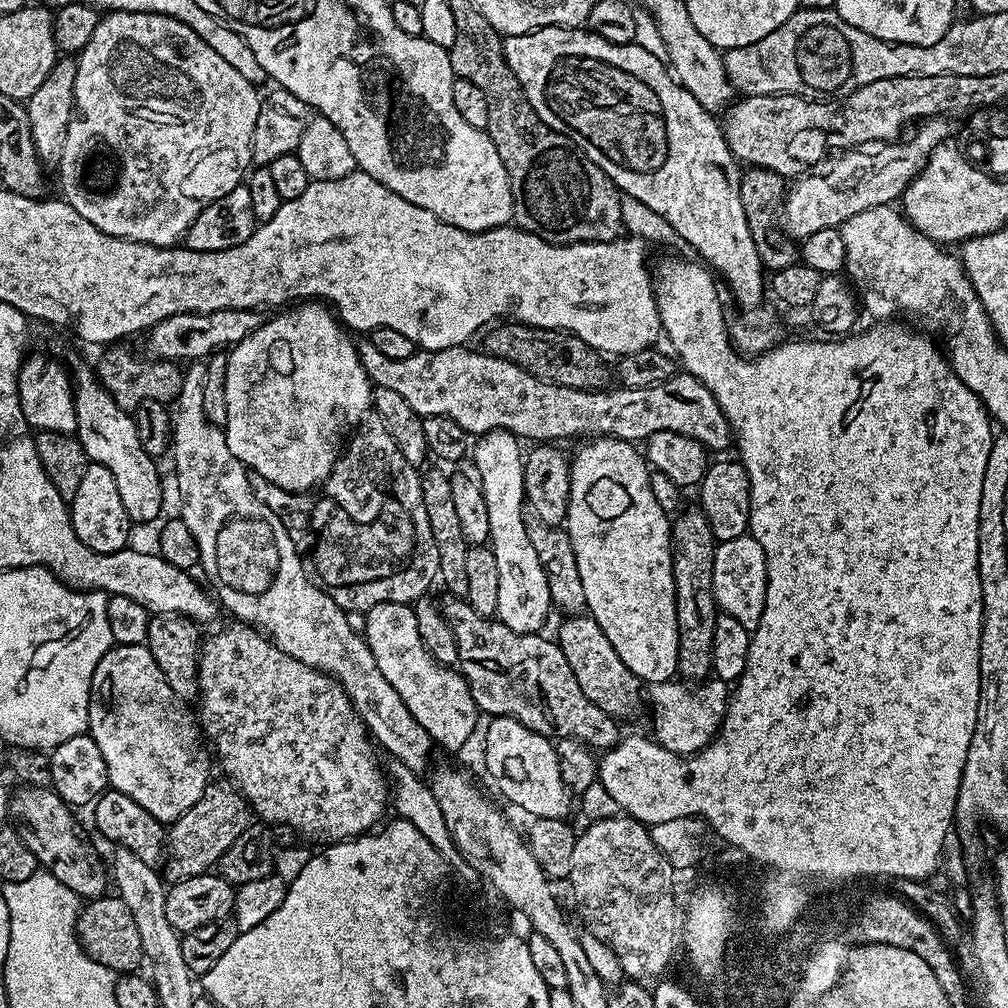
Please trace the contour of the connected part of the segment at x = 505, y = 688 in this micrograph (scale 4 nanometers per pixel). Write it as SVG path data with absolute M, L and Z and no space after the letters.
M451 594L445 595L445 600L439 601L442 614L448 620L450 630L454 630L454 642L458 642L458 671L464 676L469 684L470 694L474 702L477 704L479 711L489 716L509 716L518 722L522 722L522 726L526 726L530 730L534 730L538 734L547 736L549 740L555 742L557 740L567 740L569 737L573 740L581 740L593 750L607 750L616 747L622 739L622 731L618 725L617 717L612 716L606 710L602 710L598 706L594 706L594 702L590 702L590 698L586 698L586 694L582 694L582 686L578 686L578 678L574 678L574 670L570 670L570 662L566 662L566 654L562 654L559 643L555 639L547 640L544 634L533 634L530 632L515 632L510 630L510 626L506 626L498 618L485 618L477 614L474 606L468 604L467 599L457 598Z

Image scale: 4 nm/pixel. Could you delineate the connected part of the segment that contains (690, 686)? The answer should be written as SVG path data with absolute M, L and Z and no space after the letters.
M719 678L697 682L671 679L649 685L646 696L650 698L652 710L653 739L675 757L696 755L711 744L719 732L726 715L729 694L729 683Z

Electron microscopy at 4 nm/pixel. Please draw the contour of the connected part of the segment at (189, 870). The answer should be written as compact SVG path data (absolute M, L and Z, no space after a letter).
M213 779L204 787L202 798L198 798L190 810L171 821L166 832L166 863L162 868L165 881L175 882L211 873L219 865L222 854L234 846L238 834L253 823L254 813L239 788L227 779L219 779Z

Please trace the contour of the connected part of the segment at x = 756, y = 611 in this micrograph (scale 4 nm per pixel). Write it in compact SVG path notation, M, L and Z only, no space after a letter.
M751 534L717 543L712 575L712 589L717 609L725 616L738 618L738 622L742 622L749 634L755 632L760 624L766 606L767 586L766 554Z

